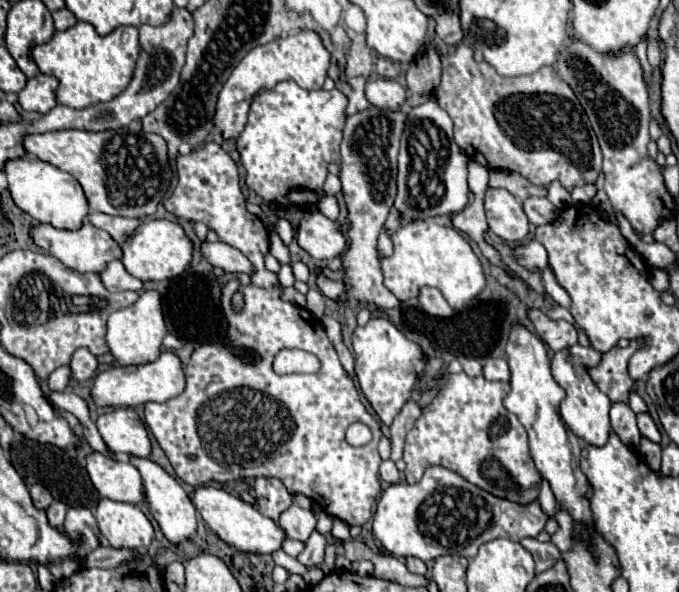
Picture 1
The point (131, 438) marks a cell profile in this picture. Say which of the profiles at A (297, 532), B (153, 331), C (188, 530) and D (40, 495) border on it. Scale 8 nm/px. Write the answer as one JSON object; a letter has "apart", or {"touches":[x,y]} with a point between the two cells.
{"A":"apart","B":"apart","C":{"touches":[138,457]},"D":"apart"}

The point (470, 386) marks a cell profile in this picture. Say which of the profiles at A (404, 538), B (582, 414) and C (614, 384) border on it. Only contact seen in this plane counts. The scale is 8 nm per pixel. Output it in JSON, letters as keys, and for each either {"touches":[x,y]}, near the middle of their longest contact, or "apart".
{"A":{"touches":[471,483]},"B":"apart","C":"apart"}

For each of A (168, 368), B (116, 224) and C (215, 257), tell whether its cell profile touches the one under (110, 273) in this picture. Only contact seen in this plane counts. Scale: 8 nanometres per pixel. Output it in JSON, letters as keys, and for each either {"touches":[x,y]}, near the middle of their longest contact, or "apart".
{"A":"apart","B":"apart","C":"apart"}

